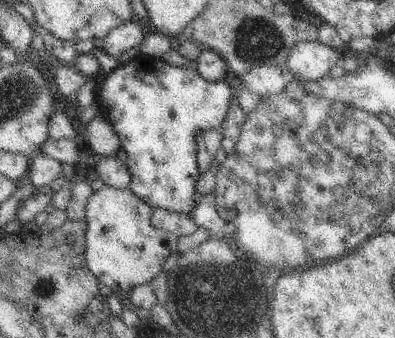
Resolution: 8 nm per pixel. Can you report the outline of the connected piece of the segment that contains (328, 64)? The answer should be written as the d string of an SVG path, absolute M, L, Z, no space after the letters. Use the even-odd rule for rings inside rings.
M301 41L288 52L285 66L298 80L318 81L340 63L343 53L319 41Z

